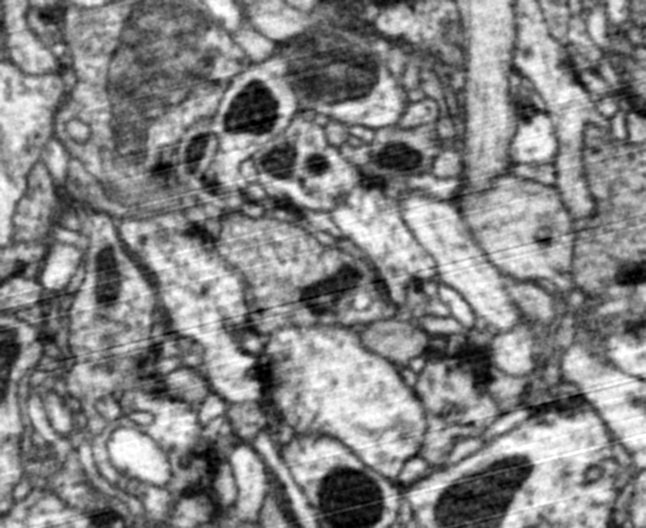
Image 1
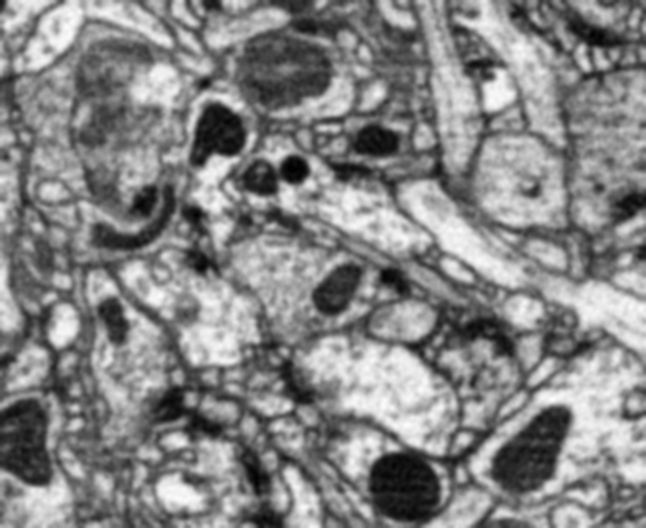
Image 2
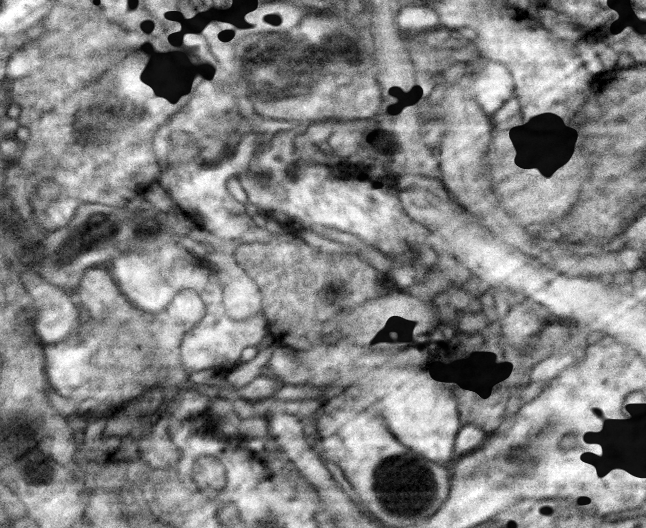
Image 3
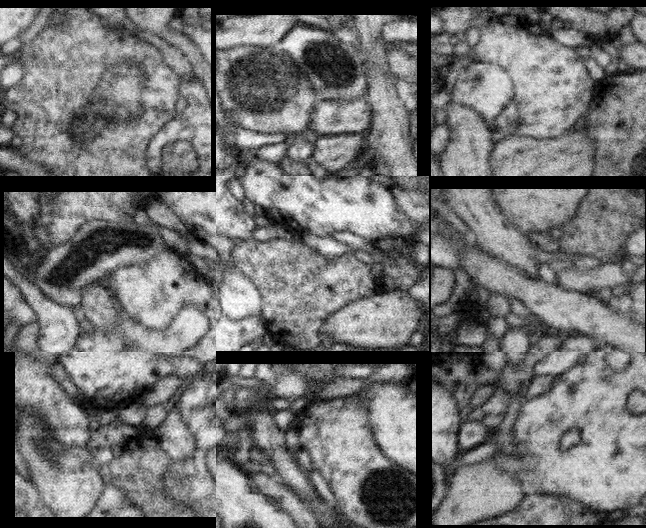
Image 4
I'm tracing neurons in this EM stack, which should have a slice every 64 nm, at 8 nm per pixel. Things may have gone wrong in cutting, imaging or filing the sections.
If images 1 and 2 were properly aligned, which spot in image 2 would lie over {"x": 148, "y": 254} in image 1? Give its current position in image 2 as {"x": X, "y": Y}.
{"x": 150, "y": 295}

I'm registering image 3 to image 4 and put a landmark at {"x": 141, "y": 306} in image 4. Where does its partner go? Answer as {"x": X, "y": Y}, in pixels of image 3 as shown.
{"x": 138, "y": 290}

